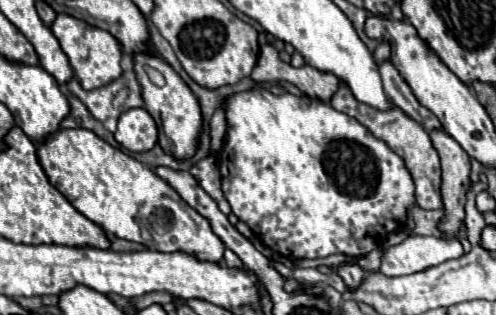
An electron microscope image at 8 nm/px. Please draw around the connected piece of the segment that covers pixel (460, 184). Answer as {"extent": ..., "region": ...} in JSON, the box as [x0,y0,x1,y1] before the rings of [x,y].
{"extent":[430,131,470,239],"region":[[[432,131],[430,139],[442,163],[440,193],[444,203],[444,217],[438,223],[438,229],[444,235],[444,239],[454,239],[458,237],[460,225],[464,221],[466,189],[470,183],[470,157],[444,131]]]}

